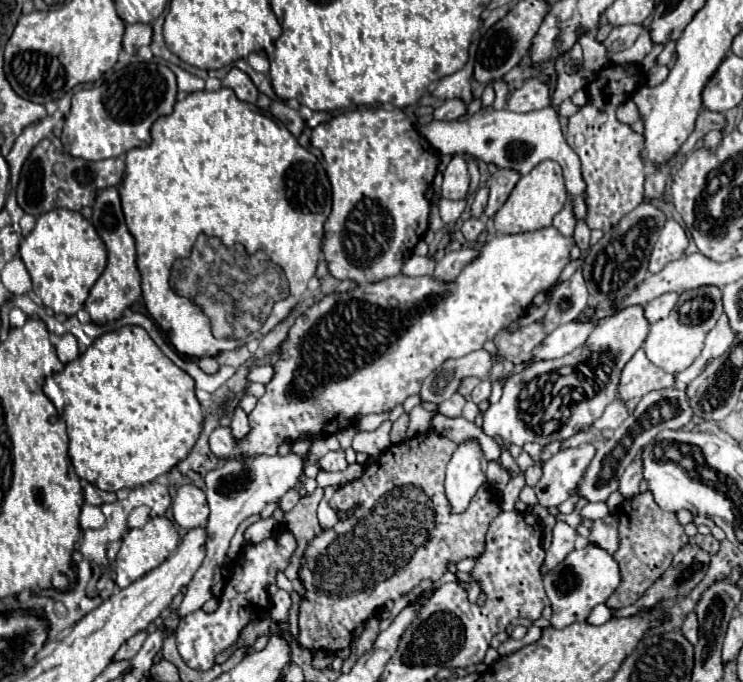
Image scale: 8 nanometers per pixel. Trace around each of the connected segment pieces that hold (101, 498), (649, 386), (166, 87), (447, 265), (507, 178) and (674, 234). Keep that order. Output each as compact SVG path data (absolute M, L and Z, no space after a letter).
M85 485L85 503L89 503L89 505L105 505L105 503L115 503L117 501L117 497L115 497L115 493L107 493L107 491L101 491L99 487L95 487L95 485Z
M639 349L633 359L625 365L623 373L621 373L621 383L619 383L619 397L623 397L627 401L629 411L633 411L633 407L639 403L639 399L653 391L653 389L665 389L665 387L673 387L675 379L673 375L669 375L667 371L663 371L661 367L653 365L645 351Z
M131 63L125 69L109 71L99 87L81 89L73 95L71 111L63 125L63 149L87 161L119 157L135 147L151 143L151 125L173 111L177 95L175 73L157 63Z
M461 247L457 251L449 251L437 263L433 277L441 279L441 281L453 281L467 267L467 263L471 263L477 255L479 255L479 249L473 249L473 247Z
M497 169L497 173L491 177L491 185L489 185L491 193L489 193L489 203L487 203L487 209L485 209L485 217L493 217L503 207L509 193L513 191L517 179L519 179L519 173L515 173L515 171Z
M667 221L651 253L649 271L659 273L667 263L679 259L687 247L687 235L677 221Z

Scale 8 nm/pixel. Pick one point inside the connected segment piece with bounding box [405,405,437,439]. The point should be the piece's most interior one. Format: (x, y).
(419, 419)

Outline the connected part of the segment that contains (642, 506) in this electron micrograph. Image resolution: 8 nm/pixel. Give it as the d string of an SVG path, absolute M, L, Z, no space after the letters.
M649 491L637 495L635 499L621 503L615 509L615 515L619 519L621 547L613 557L617 559L619 569L621 569L621 585L613 591L613 595L605 603L605 605L609 605L609 609L621 609L621 607L633 605L643 595L643 591L649 587L649 583L655 583L671 567L673 555L685 543L693 543L693 545L701 547L703 551L707 551L709 555L715 555L719 551L719 543L713 535L687 537L683 527L677 523L675 513L661 511L657 507L657 503L653 501L653 497L649 495Z

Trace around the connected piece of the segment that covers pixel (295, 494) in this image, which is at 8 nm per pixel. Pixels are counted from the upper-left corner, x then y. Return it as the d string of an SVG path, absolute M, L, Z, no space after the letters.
M289 489L285 495L283 495L283 499L281 499L281 509L287 513L287 511L291 511L295 505L297 505L297 501L301 499L301 493L297 491L297 489Z

